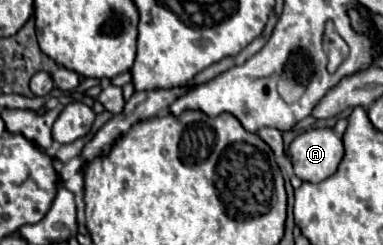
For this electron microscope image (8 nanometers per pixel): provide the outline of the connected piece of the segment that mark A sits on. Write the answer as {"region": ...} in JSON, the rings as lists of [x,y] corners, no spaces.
{"region":[[[332,129],[304,131],[290,143],[290,161],[302,181],[324,181],[338,169],[342,157],[342,139]]]}

